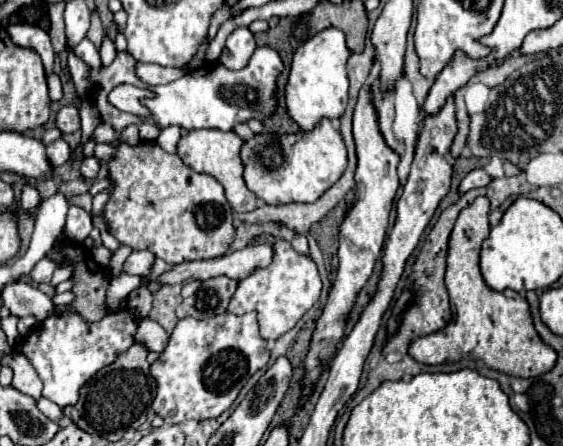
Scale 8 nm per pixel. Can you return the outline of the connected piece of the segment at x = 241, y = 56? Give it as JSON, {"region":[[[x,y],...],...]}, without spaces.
{"region":[[[248,27],[236,29],[222,49],[222,55],[218,57],[218,63],[228,69],[242,69],[250,61],[252,53],[256,51],[254,35],[248,31]]]}

